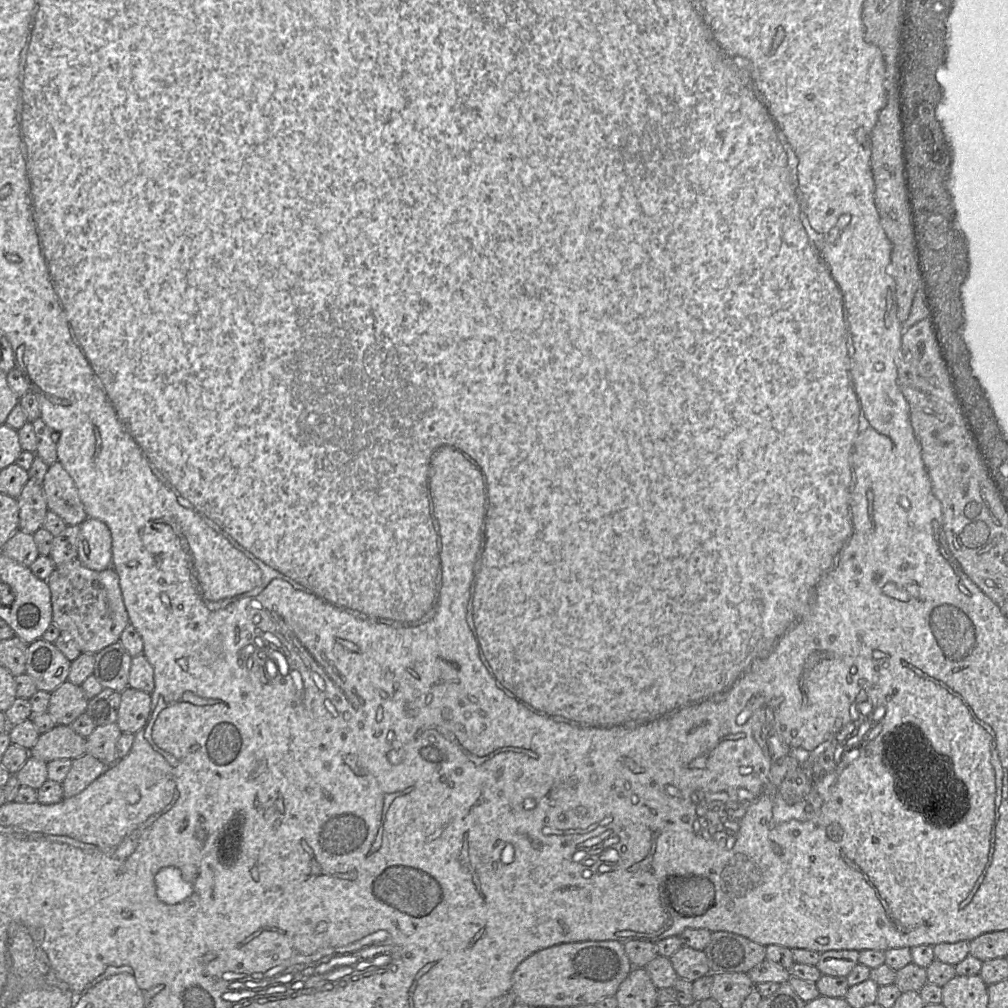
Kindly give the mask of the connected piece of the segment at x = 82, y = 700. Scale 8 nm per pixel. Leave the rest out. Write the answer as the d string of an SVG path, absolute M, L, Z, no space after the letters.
M67 680L51 692L47 712L56 725L71 725L85 712L88 701L81 686Z

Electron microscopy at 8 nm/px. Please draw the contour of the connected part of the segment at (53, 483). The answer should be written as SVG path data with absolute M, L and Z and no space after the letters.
M58 461L48 467L42 489L48 510L57 514L67 526L80 525L87 519L74 481Z

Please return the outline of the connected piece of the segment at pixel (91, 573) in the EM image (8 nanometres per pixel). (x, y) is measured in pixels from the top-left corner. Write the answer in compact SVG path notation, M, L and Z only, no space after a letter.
M78 559L55 566L47 579L51 592L52 624L56 625L62 635L68 636L80 648L82 653L97 654L104 648L120 641L125 628L130 624L126 610L119 576L113 568L95 571L83 566Z

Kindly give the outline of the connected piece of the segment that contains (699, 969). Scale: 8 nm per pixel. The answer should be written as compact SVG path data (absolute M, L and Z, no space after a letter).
M682 946L669 959L678 978L690 982L694 982L711 972L707 956L703 950Z

